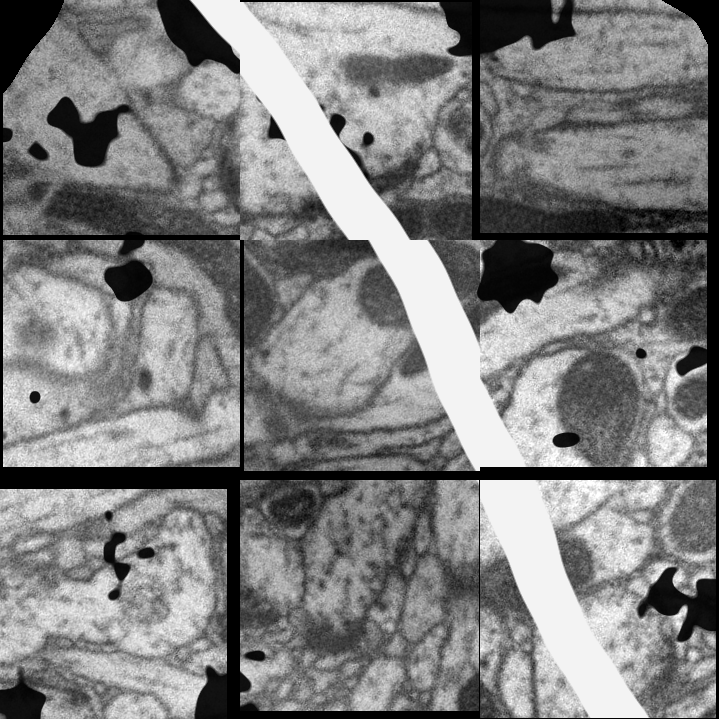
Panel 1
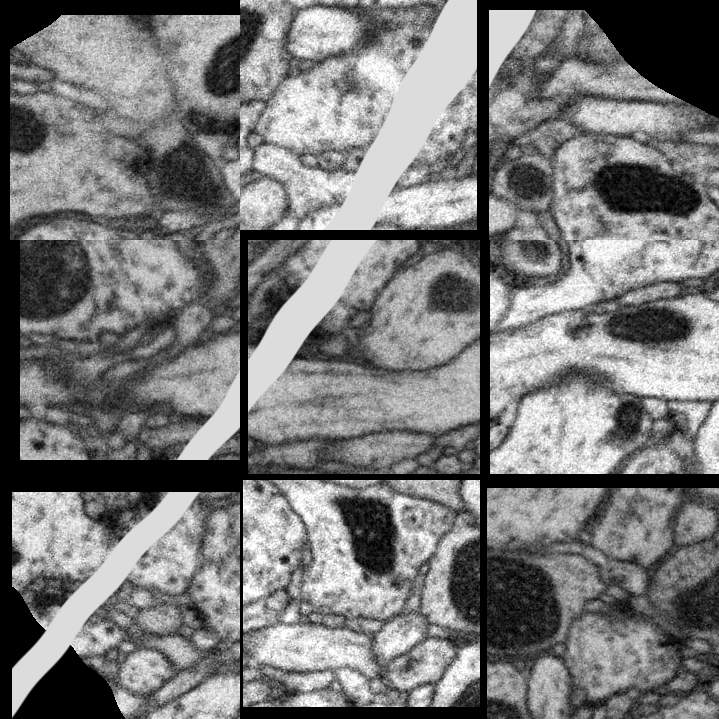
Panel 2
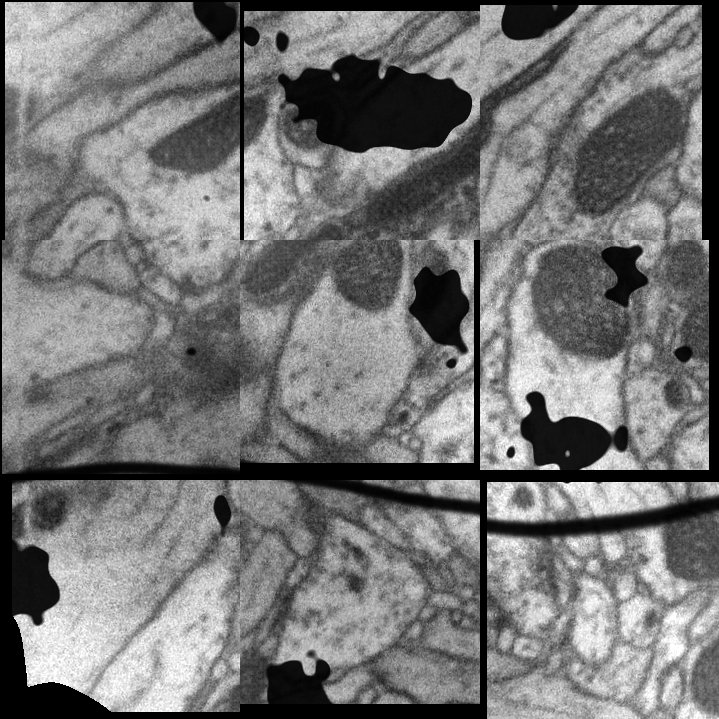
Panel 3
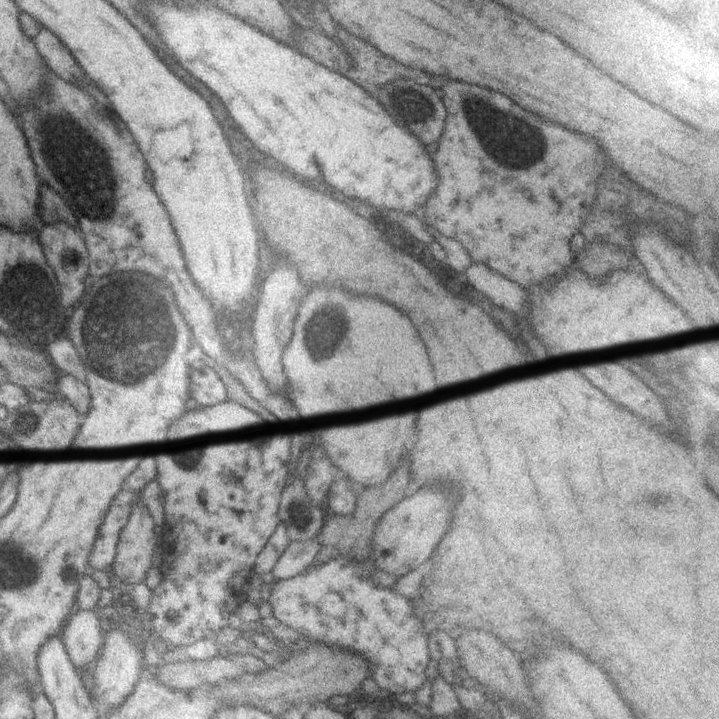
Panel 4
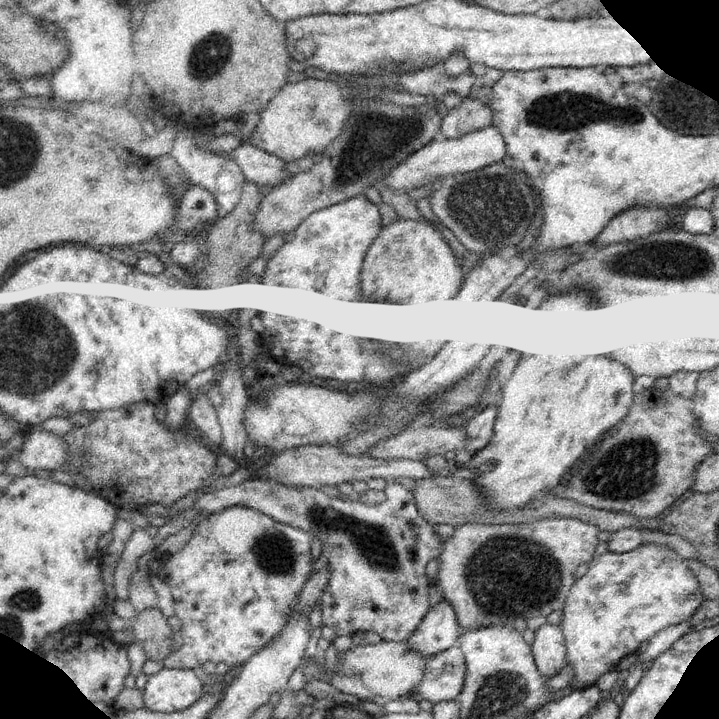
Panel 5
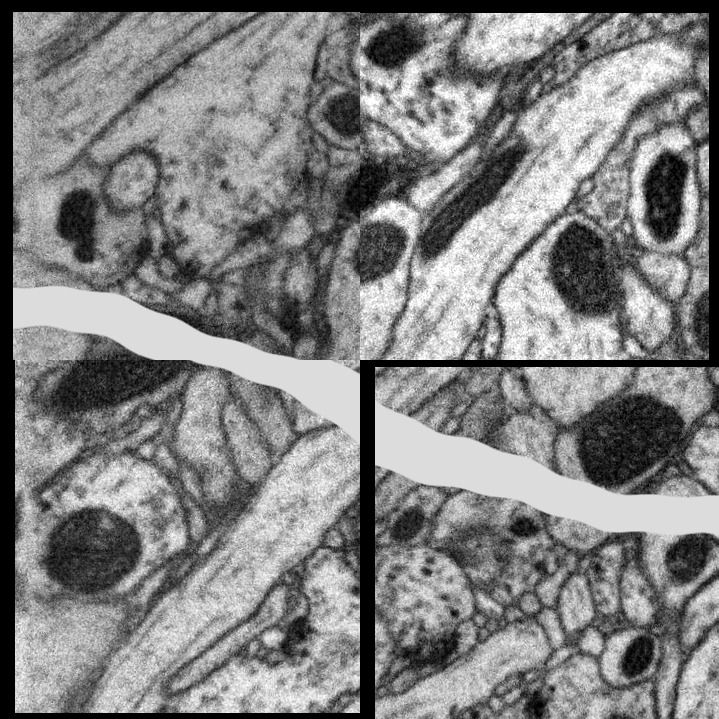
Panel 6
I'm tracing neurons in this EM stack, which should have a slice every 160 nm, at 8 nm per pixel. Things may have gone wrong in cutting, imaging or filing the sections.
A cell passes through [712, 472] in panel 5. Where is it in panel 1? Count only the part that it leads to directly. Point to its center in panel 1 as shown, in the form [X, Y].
[668, 446]

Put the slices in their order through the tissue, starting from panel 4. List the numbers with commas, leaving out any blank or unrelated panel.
4, 3, 1, 6, 2, 5

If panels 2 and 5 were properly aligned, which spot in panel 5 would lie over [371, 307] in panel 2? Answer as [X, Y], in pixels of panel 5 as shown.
[344, 292]

